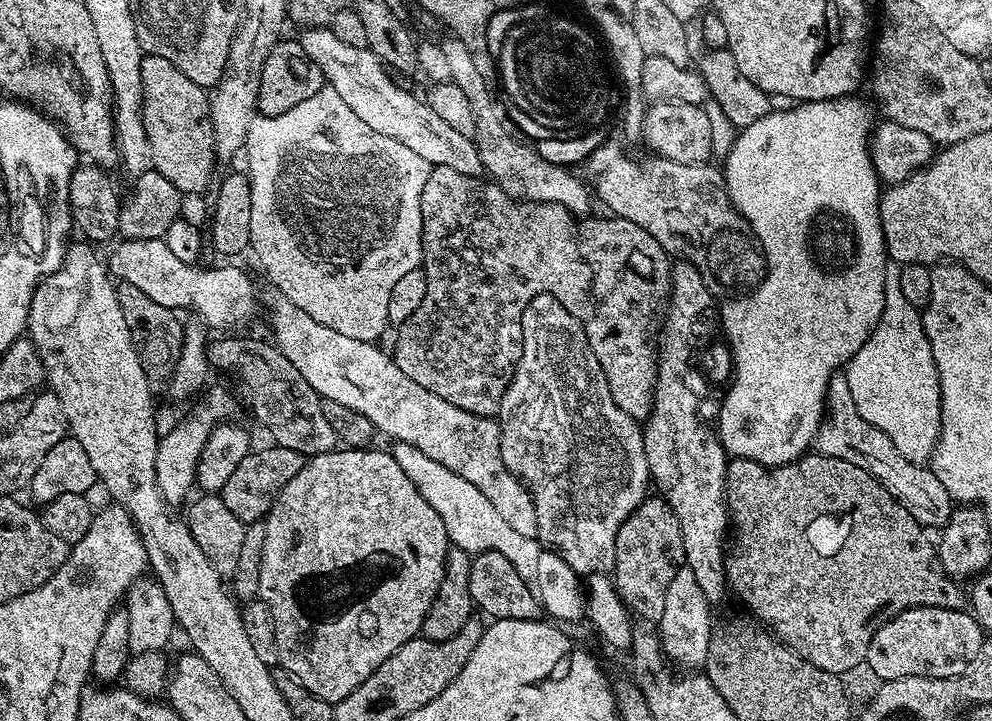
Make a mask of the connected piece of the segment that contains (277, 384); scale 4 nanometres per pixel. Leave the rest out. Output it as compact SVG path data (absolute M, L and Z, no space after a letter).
M216 340L208 345L208 363L213 369L233 368L240 375L240 392L246 403L252 407L254 415L260 419L260 424L273 436L276 444L286 446L286 450L298 450L305 458L321 456L323 452L331 452L337 447L338 441L334 430L330 430L330 422L326 422L326 414L322 414L322 397L298 374L298 370L286 354L282 354L275 343L264 340Z

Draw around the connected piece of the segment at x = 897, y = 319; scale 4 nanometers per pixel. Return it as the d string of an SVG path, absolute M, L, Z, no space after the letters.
M896 266L885 271L884 312L876 323L876 329L869 334L867 342L848 361L846 375L858 414L862 414L862 418L866 418L870 426L882 430L882 434L886 434L886 438L894 442L902 458L912 464L923 465L931 461L936 439L940 437L940 383L921 313L903 297L902 286L899 285L900 271Z

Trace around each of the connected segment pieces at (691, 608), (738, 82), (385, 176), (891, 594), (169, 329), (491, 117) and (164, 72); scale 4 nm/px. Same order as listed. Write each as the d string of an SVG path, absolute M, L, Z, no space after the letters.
M681 566L670 582L670 590L666 590L666 606L658 622L660 645L673 665L681 664L684 670L703 669L714 627L711 611L706 594L702 594L702 586L698 586L698 578L694 578L694 570Z
M700 13L683 20L683 30L686 39L686 50L697 72L705 80L709 95L718 102L725 116L737 128L749 125L772 110L772 100L767 92L762 91L739 70L734 56L727 49L709 49L704 41L704 15Z
M325 86L314 94L314 98L306 98L306 102L298 102L294 110L286 110L286 114L277 116L253 116L250 128L246 134L243 151L248 152L248 168L246 175L250 182L250 245L251 251L256 251L260 264L264 267L275 287L298 310L306 310L314 322L322 322L322 326L330 326L330 330L338 330L338 334L347 334L350 338L379 341L380 335L390 328L388 311L390 310L390 290L410 270L420 268L424 251L422 250L422 186L426 186L426 178L430 165L414 154L409 147L402 145L394 138L378 134L370 130L358 115L354 114L342 98L332 88Z
M805 454L800 459L777 468L768 468L764 464L746 458L732 458L728 461L724 478L724 502L728 505L730 521L730 547L724 558L724 579L727 587L731 591L733 588L744 599L745 606L752 608L751 615L761 625L771 629L780 643L791 648L806 662L818 666L818 670L843 674L854 666L865 663L870 642L882 621L898 615L899 612L905 612L908 608L934 606L963 609L965 607L965 593L963 591L960 593L961 585L946 574L938 555L937 545L933 541L932 544L928 541L929 533L925 525L918 523L915 515L864 466L854 466L854 462L842 462L842 458L819 454Z
M116 284L118 306L122 306L122 318L126 318L126 330L130 330L130 338L134 342L134 350L138 354L138 362L142 362L142 370L146 374L149 385L163 385L172 377L174 366L184 348L185 325L173 309L154 302L146 290L138 290L138 286Z
M441 39L439 46L442 54L446 54L450 66L451 83L458 85L464 91L470 102L470 110L474 110L474 126L476 127L474 141L483 169L488 174L490 172L495 183L513 198L533 204L561 204L574 214L584 214L580 212L588 208L589 185L583 179L578 180L574 173L551 164L546 157L539 156L534 149L527 148L523 144L525 141L514 131L510 116L507 116L496 105L496 100L488 89L491 88L489 81L484 80L482 74L478 74L478 70L474 70L474 61L470 58L466 46L462 46L462 42L458 39L447 39Z
M146 54L140 69L140 116L145 126L146 156L152 159L151 167L162 174L162 178L174 182L181 194L200 192L211 182L212 171L218 167L209 93L160 55Z

